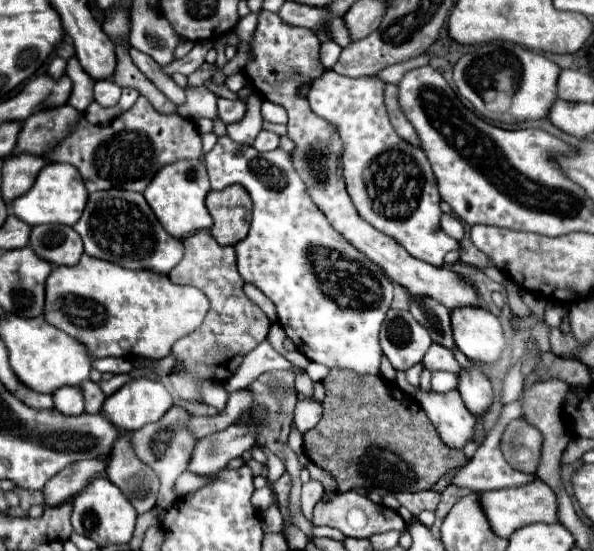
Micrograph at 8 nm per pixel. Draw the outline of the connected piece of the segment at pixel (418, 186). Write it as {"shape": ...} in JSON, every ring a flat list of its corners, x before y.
{"shape":[[325,70,325,74,317,82,313,82,313,88,311,88,313,92,309,90,309,104,315,114,319,114,321,118,325,118,333,126,337,126,341,140,345,142,345,152,341,158,343,160,343,178,345,178,347,192,351,196,353,206,357,208,359,216,365,222,369,222,373,228,377,228,379,232,395,238,413,258,423,260,431,266,443,266,445,254,449,250,459,248,459,242,449,238,439,226,439,218,443,212,439,208,441,198,437,192,431,164,421,148,405,142,393,130,393,126,387,118,385,104,383,104,383,86,385,86,385,82,381,82,375,76,349,78,349,76,335,74,333,70]]}

